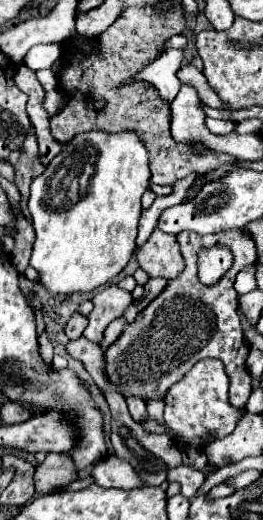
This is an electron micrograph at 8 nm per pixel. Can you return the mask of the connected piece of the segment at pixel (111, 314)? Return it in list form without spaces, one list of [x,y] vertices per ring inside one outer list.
[[[110,285],[110,287],[102,289],[100,293],[96,293],[92,303],[94,303],[94,309],[88,317],[90,323],[84,331],[84,337],[100,343],[108,323],[112,323],[114,319],[124,315],[126,307],[132,303],[132,295],[124,289],[120,289],[118,285]]]

